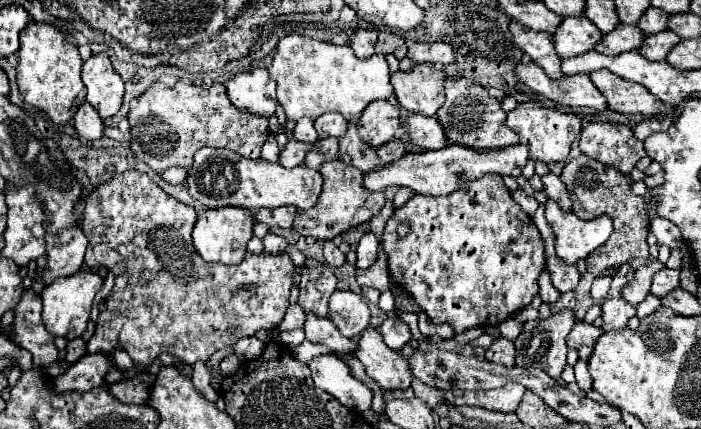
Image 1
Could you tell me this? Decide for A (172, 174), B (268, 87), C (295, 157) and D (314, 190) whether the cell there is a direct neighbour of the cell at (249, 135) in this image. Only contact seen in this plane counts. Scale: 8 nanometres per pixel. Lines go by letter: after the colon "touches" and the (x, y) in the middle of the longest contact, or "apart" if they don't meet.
A: touches (174, 166)
B: touches (243, 108)
C: apart
D: touches (223, 147)

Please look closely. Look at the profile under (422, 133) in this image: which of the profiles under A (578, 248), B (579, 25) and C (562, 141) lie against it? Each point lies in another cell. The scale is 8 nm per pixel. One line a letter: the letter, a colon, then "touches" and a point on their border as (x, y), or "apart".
A: apart
B: apart
C: apart

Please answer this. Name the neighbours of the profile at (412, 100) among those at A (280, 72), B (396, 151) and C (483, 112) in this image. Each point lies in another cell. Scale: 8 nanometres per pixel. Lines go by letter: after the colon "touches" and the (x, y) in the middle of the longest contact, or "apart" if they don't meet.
A: touches (391, 83)
B: apart
C: touches (444, 98)

